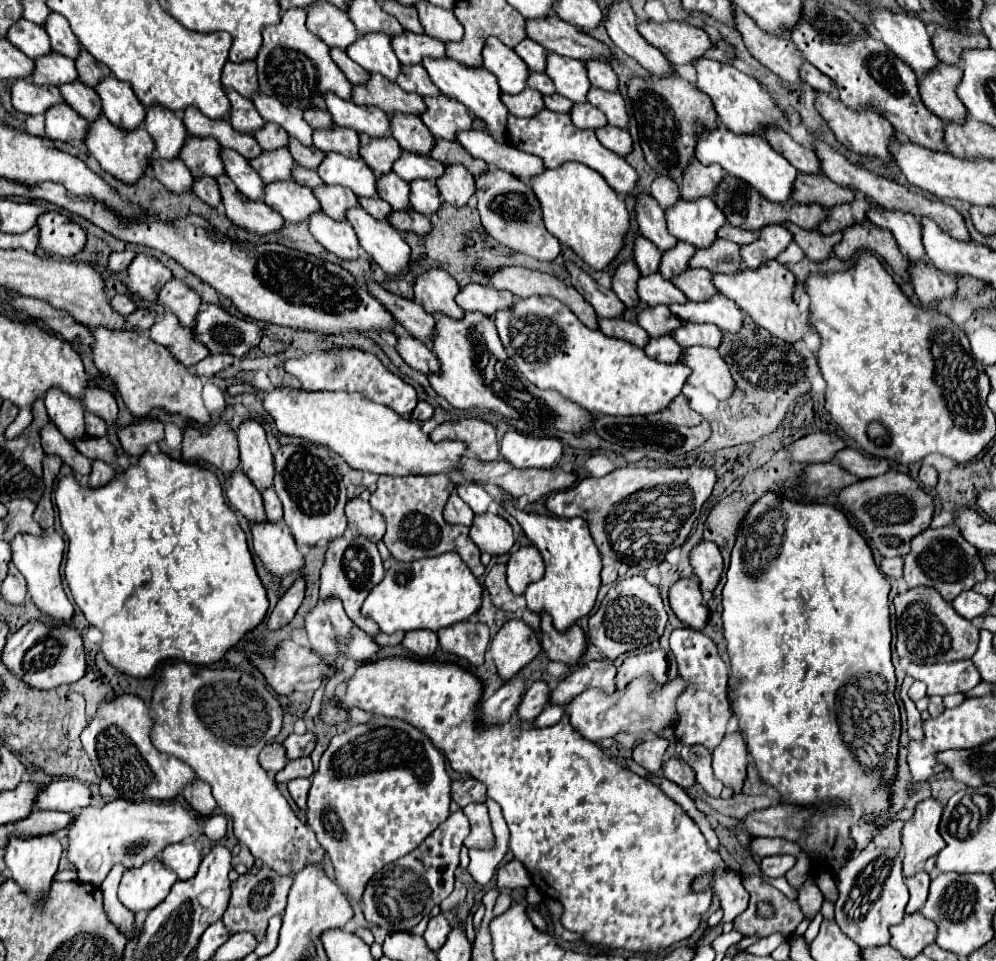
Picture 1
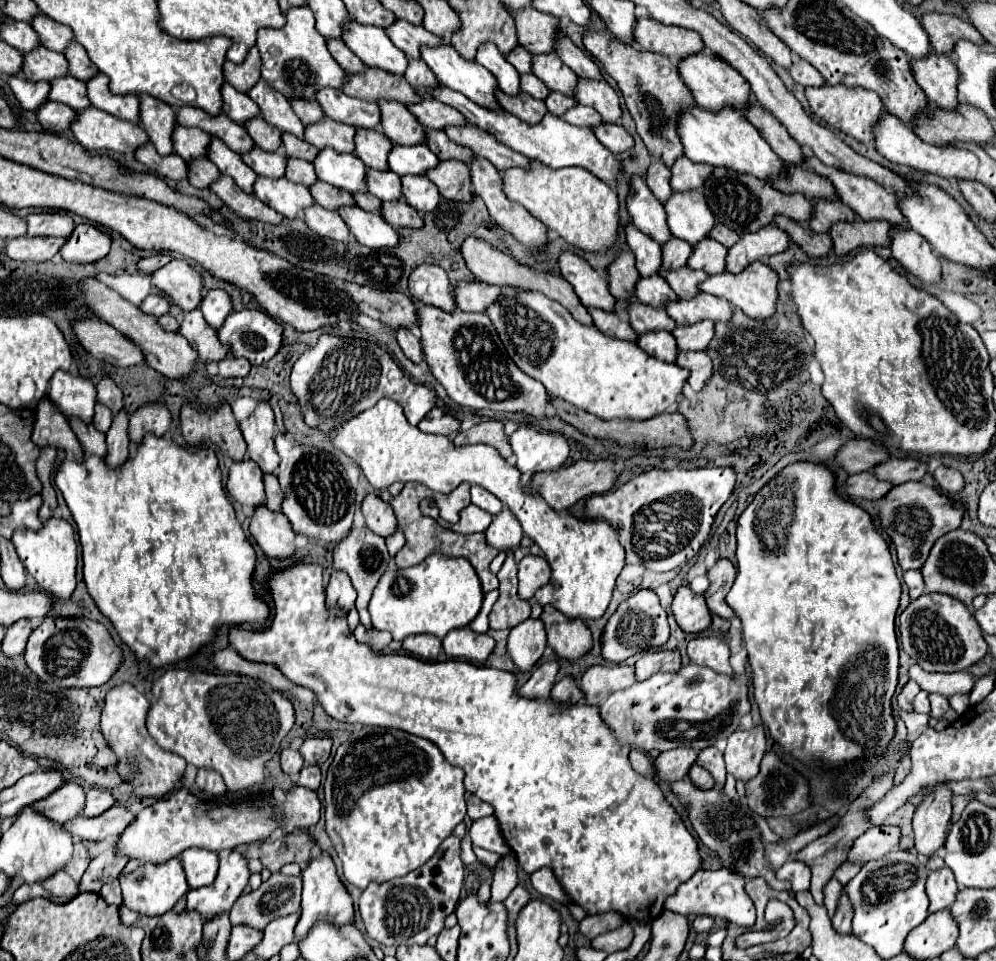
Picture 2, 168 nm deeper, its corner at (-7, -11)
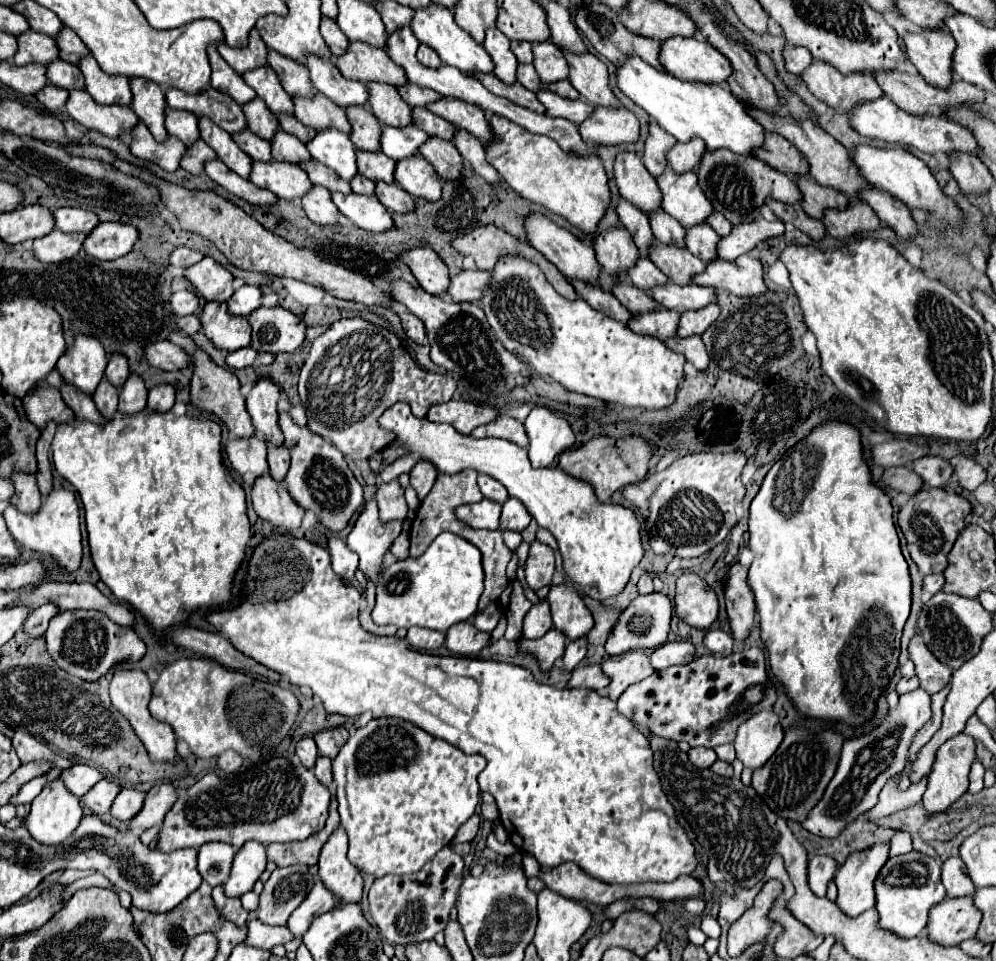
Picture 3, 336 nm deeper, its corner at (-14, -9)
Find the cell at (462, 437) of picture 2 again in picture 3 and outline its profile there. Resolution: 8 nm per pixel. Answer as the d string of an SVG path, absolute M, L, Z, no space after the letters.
M500 416L490 424L478 426L472 432L472 436L474 438L488 438L488 436L504 438L504 440L510 440L510 442L522 446L522 448L528 448L528 434L526 434L524 424L514 420L514 418L508 418L508 416Z

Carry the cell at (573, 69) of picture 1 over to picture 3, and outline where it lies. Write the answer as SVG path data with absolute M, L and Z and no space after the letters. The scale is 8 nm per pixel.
M550 40L534 42L534 44L532 44L532 54L534 54L532 64L534 64L542 84L566 80L568 78L568 64L566 64L562 50L558 46L554 46Z

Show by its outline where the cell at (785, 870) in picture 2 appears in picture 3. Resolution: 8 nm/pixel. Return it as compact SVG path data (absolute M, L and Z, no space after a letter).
M812 856L808 862L808 882L816 896L826 896L828 882L834 878L838 866L830 856Z

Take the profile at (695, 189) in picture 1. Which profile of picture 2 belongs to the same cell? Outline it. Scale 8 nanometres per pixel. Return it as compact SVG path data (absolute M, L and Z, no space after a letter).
M681 156L671 168L671 188L675 192L687 192L703 188L703 184L709 180L713 168L709 164L693 164L689 158Z

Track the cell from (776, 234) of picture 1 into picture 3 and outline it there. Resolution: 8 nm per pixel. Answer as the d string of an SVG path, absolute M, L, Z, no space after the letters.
M764 218L754 222L742 222L732 228L732 232L718 242L718 256L722 260L736 260L740 254L752 250L758 242L784 234L784 224L780 220L768 222Z

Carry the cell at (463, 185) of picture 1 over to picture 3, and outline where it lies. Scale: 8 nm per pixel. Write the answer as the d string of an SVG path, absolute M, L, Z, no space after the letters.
M430 136L424 146L420 146L418 150L432 166L434 170L444 178L444 180L454 180L456 176L460 176L462 170L462 156L456 150L454 142L450 140L442 140L436 136Z

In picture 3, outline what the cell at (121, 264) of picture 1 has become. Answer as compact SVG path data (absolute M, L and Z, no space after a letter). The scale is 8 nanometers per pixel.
M176 248L170 256L172 266L192 266L198 264L206 254L196 250L196 248Z

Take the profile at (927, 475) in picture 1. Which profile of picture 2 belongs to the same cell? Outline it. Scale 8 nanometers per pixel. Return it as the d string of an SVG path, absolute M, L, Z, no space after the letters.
M939 466L933 474L937 486L947 492L947 494L957 494L961 488L963 488L963 476L953 470L953 468L945 468L945 466Z

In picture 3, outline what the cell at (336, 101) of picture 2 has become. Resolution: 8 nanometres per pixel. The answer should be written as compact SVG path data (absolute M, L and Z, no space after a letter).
M308 54L306 66L310 70L312 86L322 94L326 94L340 108L368 102L366 86L362 82L344 78L340 70L336 70L336 64L332 60Z

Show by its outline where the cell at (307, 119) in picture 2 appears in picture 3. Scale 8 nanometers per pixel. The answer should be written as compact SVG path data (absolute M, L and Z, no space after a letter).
M268 50L268 64L276 70L284 90L290 96L308 98L314 94L314 86L310 84L310 78L308 78L308 68L304 64L292 58L284 58L276 50Z

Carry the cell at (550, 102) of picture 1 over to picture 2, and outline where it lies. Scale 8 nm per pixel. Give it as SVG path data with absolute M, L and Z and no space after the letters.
M551 92L551 96L545 100L545 104L547 104L547 108L549 108L551 114L563 116L569 108L577 106L577 100L575 100L575 98L565 98L565 96L561 96L559 92Z

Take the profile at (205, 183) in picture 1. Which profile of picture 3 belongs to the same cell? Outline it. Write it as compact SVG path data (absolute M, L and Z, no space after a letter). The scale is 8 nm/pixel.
M198 138L192 146L186 148L186 152L180 160L180 166L184 170L188 170L190 174L202 174L204 172L204 162L212 160L212 158L216 158L216 152L202 138Z

